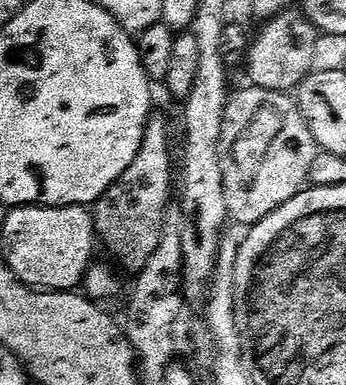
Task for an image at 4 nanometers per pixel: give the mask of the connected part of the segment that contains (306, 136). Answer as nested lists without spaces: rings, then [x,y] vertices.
[[[255,87],[247,88],[240,89],[237,93],[235,90],[229,96],[228,106],[224,112],[224,121],[227,125],[246,125],[248,119],[254,115],[254,111],[264,103],[276,105],[284,113],[286,119],[282,121],[282,127],[284,127],[282,135],[274,143],[274,151],[270,153],[266,173],[258,181],[258,191],[254,191],[254,193],[258,193],[258,197],[252,197],[252,195],[248,195],[248,191],[242,191],[240,179],[236,177],[236,171],[232,167],[222,167],[224,190],[226,191],[226,211],[233,222],[236,220],[238,224],[244,225],[243,227],[258,224],[262,219],[266,219],[266,215],[278,211],[278,207],[282,207],[287,201],[294,199],[294,195],[303,193],[309,184],[308,176],[314,167],[314,159],[318,152],[314,135],[310,131],[306,119],[302,119],[299,105],[288,93],[275,93]]]

